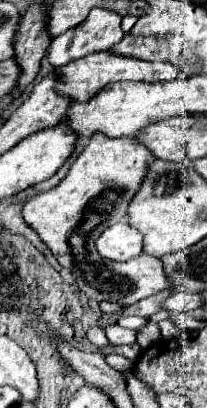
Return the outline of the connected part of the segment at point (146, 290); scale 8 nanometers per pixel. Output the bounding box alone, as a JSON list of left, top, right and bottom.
[22,134,174,306]

